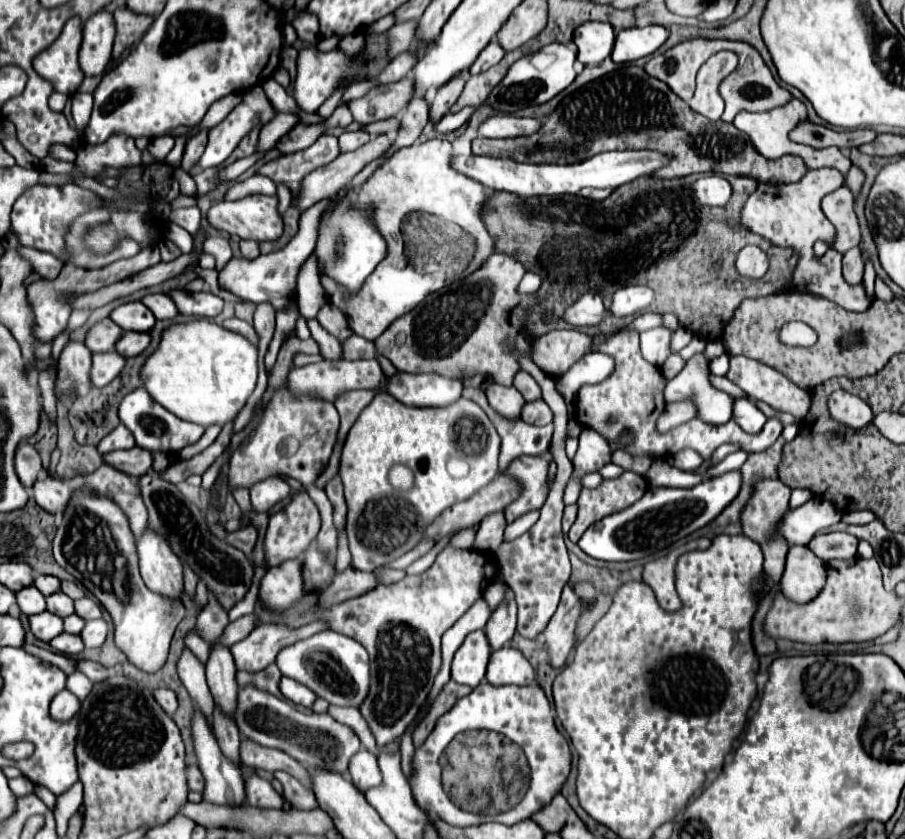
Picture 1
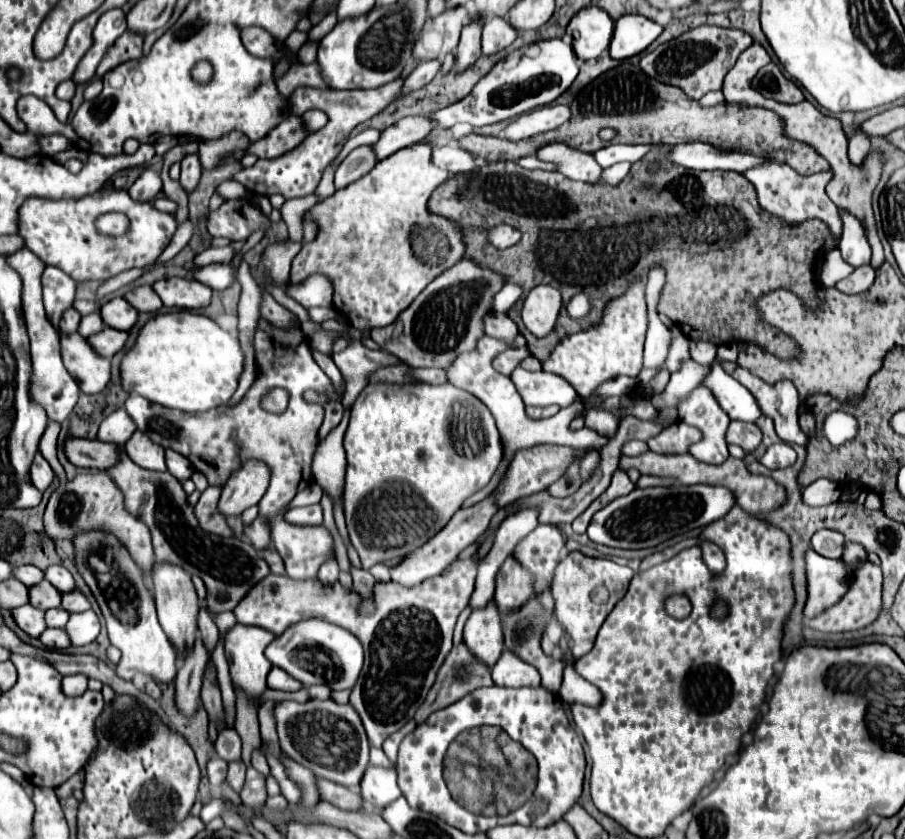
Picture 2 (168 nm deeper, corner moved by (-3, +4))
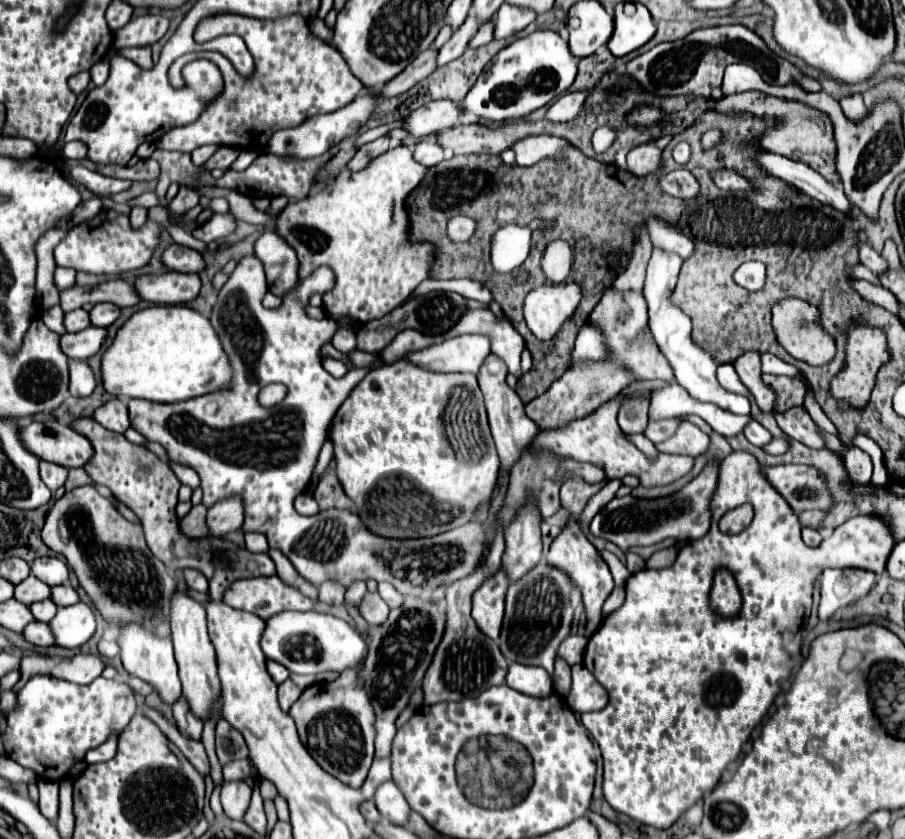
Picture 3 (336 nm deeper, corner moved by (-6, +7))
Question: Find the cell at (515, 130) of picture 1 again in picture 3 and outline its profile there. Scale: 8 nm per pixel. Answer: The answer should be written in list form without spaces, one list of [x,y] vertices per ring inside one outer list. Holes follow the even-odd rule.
[[[578,90],[578,92],[566,92],[560,100],[556,100],[548,112],[546,118],[554,120],[554,122],[568,122],[576,116],[576,112],[580,112],[584,100],[588,96],[588,90]]]

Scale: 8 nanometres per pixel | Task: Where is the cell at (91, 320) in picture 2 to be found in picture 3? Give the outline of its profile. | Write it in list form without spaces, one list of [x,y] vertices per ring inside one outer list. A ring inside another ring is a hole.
[[[78,308],[78,310],[72,310],[72,312],[66,312],[64,314],[64,328],[66,332],[80,332],[84,328],[90,326],[90,318],[88,318],[88,312]]]

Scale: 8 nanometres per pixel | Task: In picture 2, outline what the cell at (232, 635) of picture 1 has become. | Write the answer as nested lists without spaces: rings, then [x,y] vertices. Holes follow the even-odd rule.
[[[213,665],[205,667],[203,673],[203,687],[201,687],[201,701],[209,713],[209,719],[217,717],[217,709],[221,709],[221,691],[217,685],[217,671]]]

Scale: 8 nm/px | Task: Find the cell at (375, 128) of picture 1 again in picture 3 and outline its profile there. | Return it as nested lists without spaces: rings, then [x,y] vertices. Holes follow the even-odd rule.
[[[536,30],[500,50],[492,58],[488,72],[486,68],[482,70],[478,82],[460,104],[464,112],[474,112],[478,118],[490,118],[500,122],[518,120],[550,104],[554,98],[566,92],[576,78],[578,70],[576,66],[578,58],[570,52],[566,40],[562,40],[552,30]],[[514,88],[518,90],[516,100],[514,100]]]

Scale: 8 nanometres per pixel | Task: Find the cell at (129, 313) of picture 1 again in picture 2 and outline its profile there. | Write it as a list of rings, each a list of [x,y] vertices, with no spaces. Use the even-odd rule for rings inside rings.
[[[115,297],[101,307],[101,317],[105,317],[107,327],[129,331],[137,323],[139,311],[133,309],[133,305],[127,303],[123,297]]]

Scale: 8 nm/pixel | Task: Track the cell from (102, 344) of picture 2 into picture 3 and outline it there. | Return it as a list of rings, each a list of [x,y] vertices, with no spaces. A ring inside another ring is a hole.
[[[88,326],[86,330],[80,330],[80,332],[74,332],[74,334],[62,334],[60,348],[72,360],[86,360],[100,350],[104,338],[106,338],[104,328]]]

